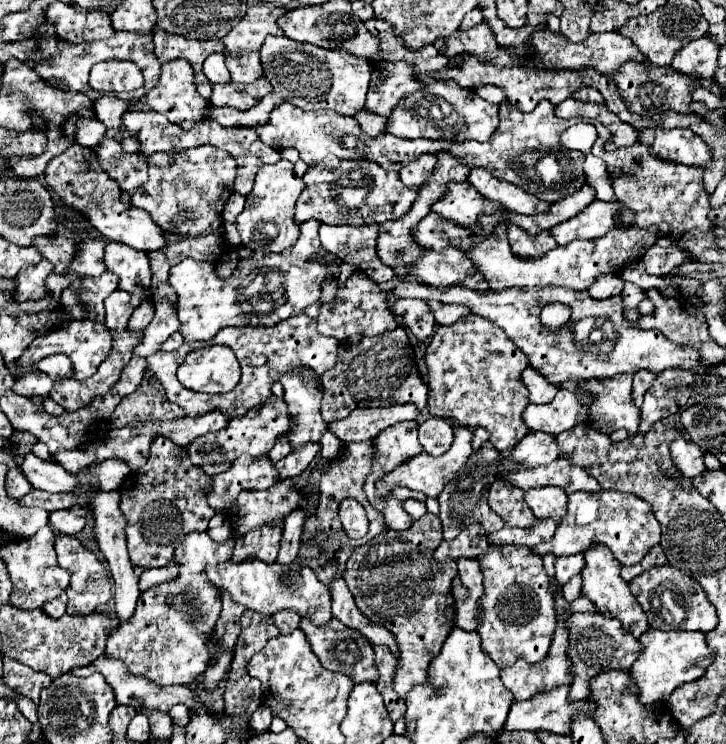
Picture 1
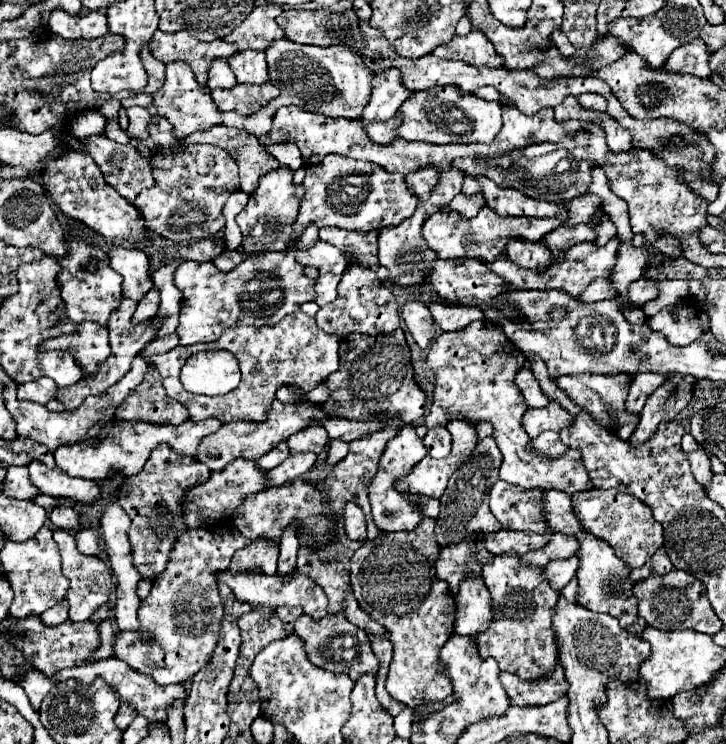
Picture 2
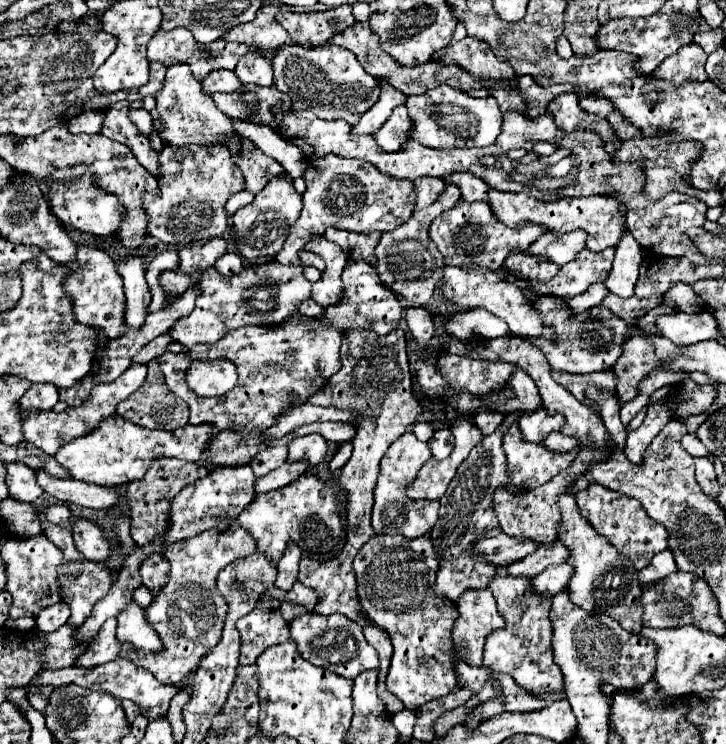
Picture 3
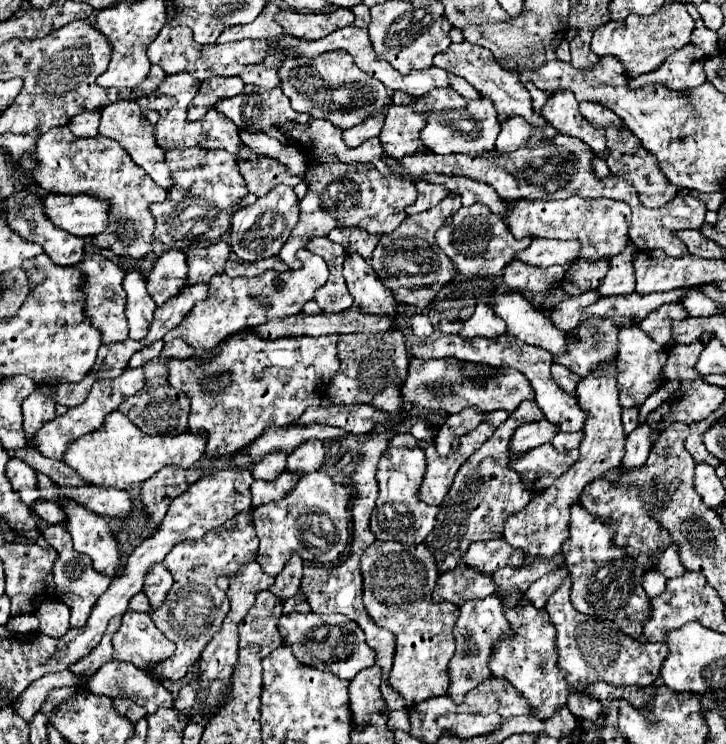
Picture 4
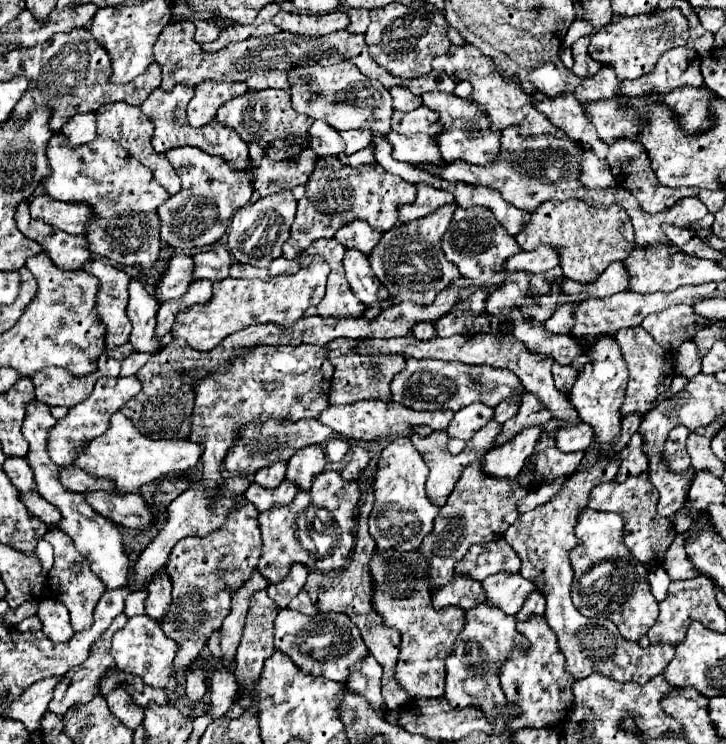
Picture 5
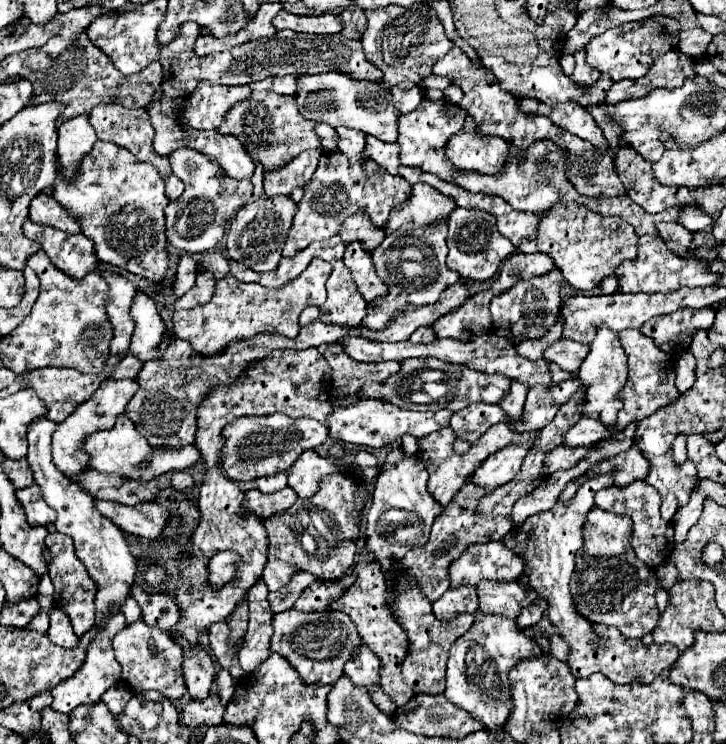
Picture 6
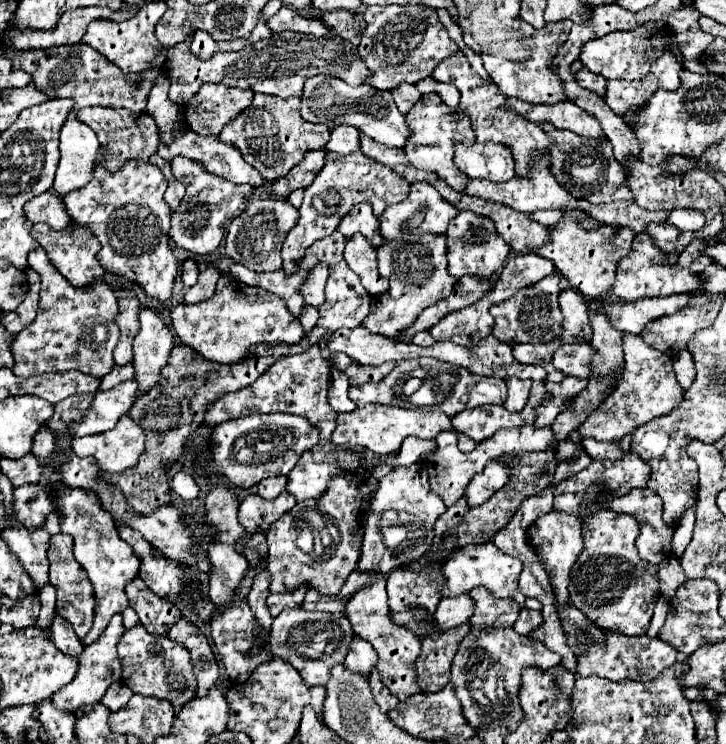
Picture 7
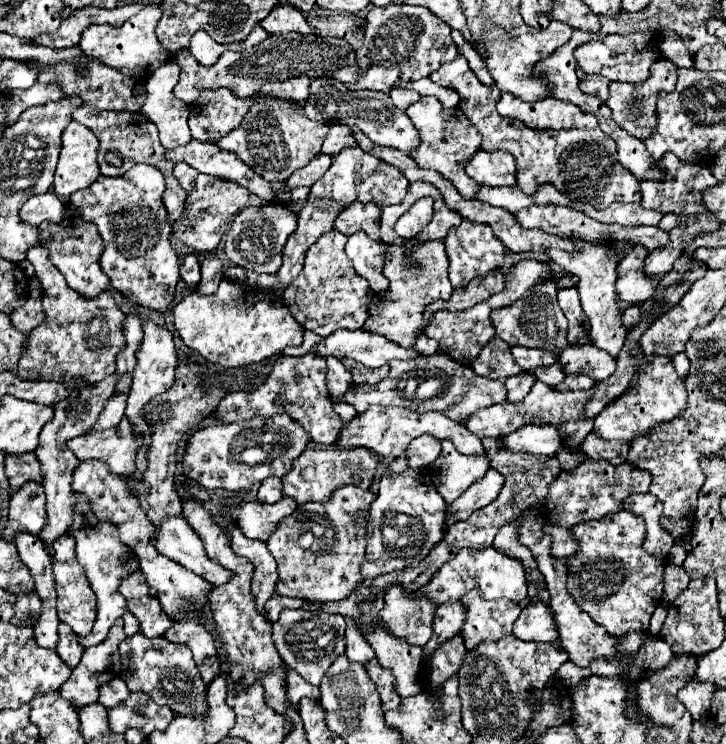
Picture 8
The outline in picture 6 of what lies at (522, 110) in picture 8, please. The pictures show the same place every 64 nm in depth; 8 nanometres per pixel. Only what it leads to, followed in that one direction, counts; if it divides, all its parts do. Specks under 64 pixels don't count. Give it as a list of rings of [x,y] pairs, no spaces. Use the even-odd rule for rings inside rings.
[[[532,98],[520,100],[520,106],[522,106],[524,112],[548,116],[556,126],[572,132],[574,136],[578,136],[582,140],[592,142],[600,152],[606,152],[608,140],[604,138],[600,126],[596,124],[592,114],[584,106],[580,106],[580,104],[572,102],[572,100],[550,106],[550,104],[544,104],[540,100],[532,100]]]

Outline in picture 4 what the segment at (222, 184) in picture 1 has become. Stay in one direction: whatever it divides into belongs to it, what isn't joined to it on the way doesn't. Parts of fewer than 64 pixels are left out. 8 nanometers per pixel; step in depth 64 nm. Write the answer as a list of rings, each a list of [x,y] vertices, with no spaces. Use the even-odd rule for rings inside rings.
[[[180,148],[166,150],[166,164],[174,184],[166,190],[166,200],[162,204],[150,206],[150,212],[156,220],[154,238],[176,250],[186,250],[204,240],[220,240],[230,228],[232,206],[248,194],[234,156],[226,150]]]

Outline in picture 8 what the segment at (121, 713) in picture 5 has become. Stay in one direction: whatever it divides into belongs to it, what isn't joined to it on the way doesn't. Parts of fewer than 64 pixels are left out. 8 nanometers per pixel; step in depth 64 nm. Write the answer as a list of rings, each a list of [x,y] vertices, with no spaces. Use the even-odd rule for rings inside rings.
[[[122,678],[112,680],[112,684],[106,684],[104,688],[100,688],[100,704],[104,704],[106,708],[116,708],[118,704],[122,704],[126,698],[130,696],[126,684]]]

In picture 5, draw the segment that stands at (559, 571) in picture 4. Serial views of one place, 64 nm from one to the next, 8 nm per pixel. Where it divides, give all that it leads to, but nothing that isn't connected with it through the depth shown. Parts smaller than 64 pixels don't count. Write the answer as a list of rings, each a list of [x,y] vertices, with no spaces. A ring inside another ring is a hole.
[[[538,588],[528,594],[528,598],[526,598],[522,610],[516,614],[516,618],[518,620],[524,620],[524,616],[530,616],[532,612],[536,612],[536,614],[542,614],[544,612],[544,594]]]

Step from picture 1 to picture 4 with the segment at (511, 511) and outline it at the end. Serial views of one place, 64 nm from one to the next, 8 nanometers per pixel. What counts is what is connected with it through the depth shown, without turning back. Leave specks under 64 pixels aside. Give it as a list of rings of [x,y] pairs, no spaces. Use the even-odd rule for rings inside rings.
[[[602,364],[596,372],[588,374],[578,384],[576,394],[578,404],[588,412],[588,420],[584,426],[584,440],[580,444],[580,458],[564,472],[550,488],[536,492],[532,500],[518,512],[510,514],[504,522],[504,538],[522,548],[530,558],[540,556],[554,556],[562,550],[562,542],[568,538],[568,504],[578,502],[582,488],[600,478],[608,468],[616,468],[624,456],[624,442],[626,434],[620,422],[620,404],[618,404],[618,386],[616,386],[616,372],[612,372],[612,364]]]

